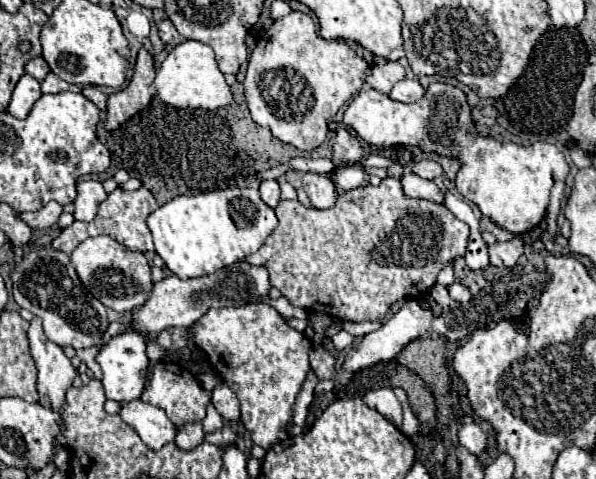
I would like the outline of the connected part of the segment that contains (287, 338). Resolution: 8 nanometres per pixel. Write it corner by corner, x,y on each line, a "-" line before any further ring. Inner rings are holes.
263,302
245,304
239,308
211,308
201,316
201,320
197,320
187,330
187,338
191,338
207,356
211,356
213,368
221,374
225,384
237,394
241,402
241,422
249,430
253,444
269,450
279,440
287,438
295,398
311,370
309,366
311,340
305,334
293,330
273,306

